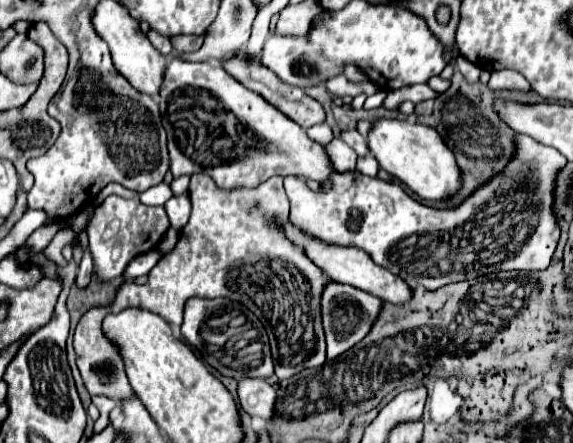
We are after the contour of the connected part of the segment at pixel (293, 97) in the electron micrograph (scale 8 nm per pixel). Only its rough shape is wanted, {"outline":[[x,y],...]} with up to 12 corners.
{"outline":[[230,57],[228,73],[300,127],[326,121],[304,89],[254,61]]}

